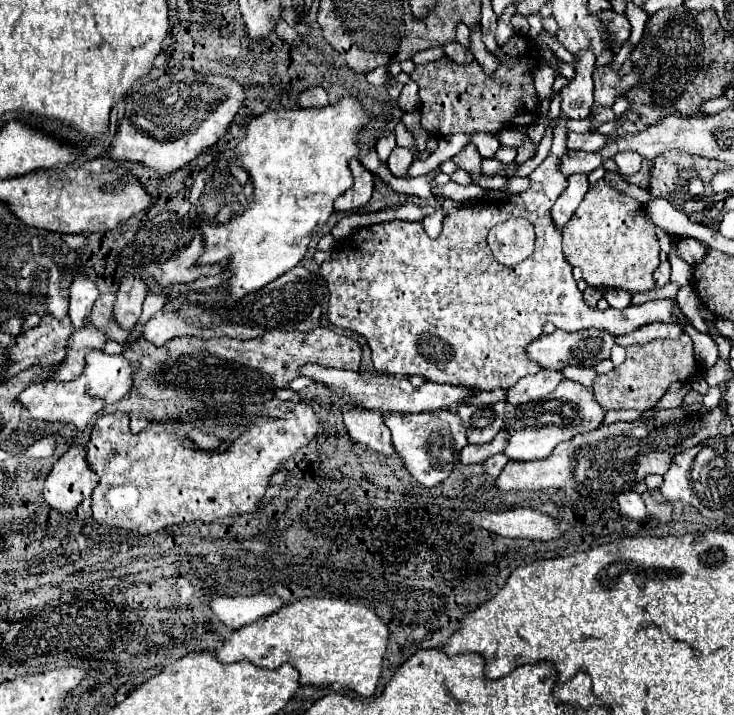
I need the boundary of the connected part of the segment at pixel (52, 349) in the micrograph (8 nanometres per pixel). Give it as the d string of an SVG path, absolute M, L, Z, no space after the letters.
M50 314L42 316L40 326L20 334L16 344L8 350L8 360L12 366L8 368L6 378L34 364L40 364L40 366L60 364L68 350L68 338L72 336L72 332L74 332L74 326L68 316L62 320Z

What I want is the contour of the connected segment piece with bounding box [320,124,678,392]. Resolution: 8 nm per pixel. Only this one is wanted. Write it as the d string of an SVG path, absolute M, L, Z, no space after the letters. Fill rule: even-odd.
M560 124L556 130L554 130L554 144L552 144L552 150L550 150L550 154L548 154L548 158L528 176L530 178L530 188L528 190L524 190L522 194L516 194L510 196L508 200L489 200L484 198L481 200L482 206L480 208L472 208L472 206L460 206L456 212L452 212L452 214L446 214L446 218L444 218L444 226L441 234L436 238L436 240L432 240L426 232L424 232L424 228L422 228L422 224L420 222L404 222L404 220L392 220L392 222L382 222L382 224L372 224L372 226L364 226L364 228L360 228L360 230L356 230L350 238L346 238L344 240L344 244L338 244L338 254L332 258L332 260L328 260L328 262L324 262L322 266L320 266L320 276L326 280L326 286L328 286L328 292L330 292L330 300L328 300L328 312L326 312L326 316L328 316L328 322L332 322L334 326L338 326L338 328L344 328L344 330L352 330L352 332L356 332L356 334L360 334L360 336L364 336L366 338L366 342L368 342L368 346L370 346L370 350L372 350L372 360L374 360L374 366L376 366L376 370L380 372L380 374L394 374L394 376L424 376L428 382L436 382L436 384L452 384L452 386L472 386L472 390L480 390L480 392L484 392L484 390L496 390L496 388L504 388L504 390L508 390L510 386L514 386L520 378L524 378L524 376L528 376L528 374L536 374L536 372L540 372L542 370L542 366L538 366L538 362L532 362L528 356L526 356L526 346L530 344L530 342L534 342L536 338L540 338L540 334L542 334L542 326L546 324L546 322L552 322L554 326L558 326L560 330L568 330L568 332L578 332L578 330L584 330L584 328L596 328L596 330L610 330L614 336L620 336L620 334L628 334L628 332L632 332L632 330L636 330L636 328L640 328L640 326L646 326L646 324L650 324L650 322L678 322L676 318L674 318L674 312L676 312L676 308L674 308L674 304L676 304L676 300L654 300L654 302L646 302L646 304L642 304L642 306L628 306L626 310L616 310L616 308L608 308L606 312L600 312L600 310L596 310L596 308L588 308L588 304L584 304L584 300L582 300L582 294L580 294L580 290L576 288L576 280L572 278L572 266L564 260L564 254L562 254L562 234L560 234L560 230L556 230L556 224L552 222L552 216L550 216L550 210L552 210L552 206L554 206L554 202L556 202L556 198L564 192L564 186L568 186L568 180L566 180L566 176L562 176L560 172L558 172L558 158L562 156L562 154L566 154L568 150L566 150L566 128L564 128L564 124ZM494 206L496 208L506 208L509 211L509 218L524 218L524 220L528 220L528 226L532 226L534 228L534 236L536 236L536 240L534 240L534 250L532 250L532 254L528 256L528 260L524 260L522 264L516 264L514 268L506 268L506 266L502 266L502 264L498 264L496 260L494 260L494 256L492 256L492 252L488 250L488 244L486 244L486 234L488 234L488 230L490 230L490 226L494 226Z

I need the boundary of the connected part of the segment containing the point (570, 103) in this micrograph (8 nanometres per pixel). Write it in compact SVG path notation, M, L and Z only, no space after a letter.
M580 50L580 54L576 54L576 60L578 60L578 64L576 64L574 78L570 80L570 84L566 88L560 90L560 96L562 96L560 110L568 118L584 120L584 118L588 118L592 102L594 102L592 72L594 72L596 56L592 54L592 50Z

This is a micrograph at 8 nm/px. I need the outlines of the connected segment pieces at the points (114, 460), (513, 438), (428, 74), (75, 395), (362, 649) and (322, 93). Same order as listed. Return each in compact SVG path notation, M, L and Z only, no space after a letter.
M296 404L294 412L286 412L282 418L272 418L266 414L234 414L237 415L256 420L250 422L248 430L242 432L234 442L230 442L224 452L217 450L214 454L184 444L182 436L178 434L178 420L156 422L152 426L146 426L142 432L132 434L130 418L122 410L98 418L92 428L92 438L88 442L88 464L100 476L100 482L92 492L94 518L108 526L124 528L138 534L152 534L176 524L212 522L216 518L258 510L258 500L266 496L270 476L298 450L314 440L318 430L318 416L308 404Z
M572 380L560 382L560 386L550 394L550 398L528 402L524 406L512 408L506 416L506 428L510 428L510 442L506 446L506 456L510 460L542 460L560 444L574 438L580 432L596 430L604 420L604 408L598 406L594 394Z
M514 34L512 40L508 40L504 46L498 48L494 54L498 60L498 68L494 74L486 74L478 62L470 64L456 64L450 58L442 58L436 62L428 62L422 66L416 66L410 78L420 88L420 116L422 116L422 128L436 136L448 136L448 134L474 132L488 132L498 134L506 126L530 126L538 120L540 112L539 99L533 80L533 71L540 62L540 50L538 46L528 40L522 34Z
M92 350L86 370L72 382L38 382L20 392L18 400L28 408L30 416L46 422L62 422L72 424L78 430L84 430L88 420L96 416L106 404L120 400L132 388L132 374L136 366L132 366L122 356L102 354L102 350Z
M312 596L312 598L302 598L302 600L296 600L296 602L290 602L290 604L282 606L278 612L274 612L274 614L264 616L264 618L258 618L256 622L238 628L236 632L230 634L228 640L224 640L222 648L216 650L216 656L218 656L222 662L250 660L252 664L256 664L256 666L260 666L260 668L270 668L270 670L272 670L272 668L280 668L284 662L290 662L290 664L294 664L294 666L298 668L298 672L300 672L300 682L302 682L302 684L316 684L316 686L318 686L318 684L334 684L334 682L338 682L338 684L342 684L342 686L348 686L350 690L358 692L360 696L374 696L376 686L378 686L378 680L380 680L380 674L382 674L382 660L384 660L384 654L386 654L386 646L388 646L388 628L386 628L386 624L384 624L372 610L368 610L368 608L362 606L362 604L352 604L352 602L344 600L344 598L314 598L314 596Z
M314 86L314 88L306 88L298 94L296 98L296 104L300 108L304 106L326 106L328 104L328 94L322 86Z

